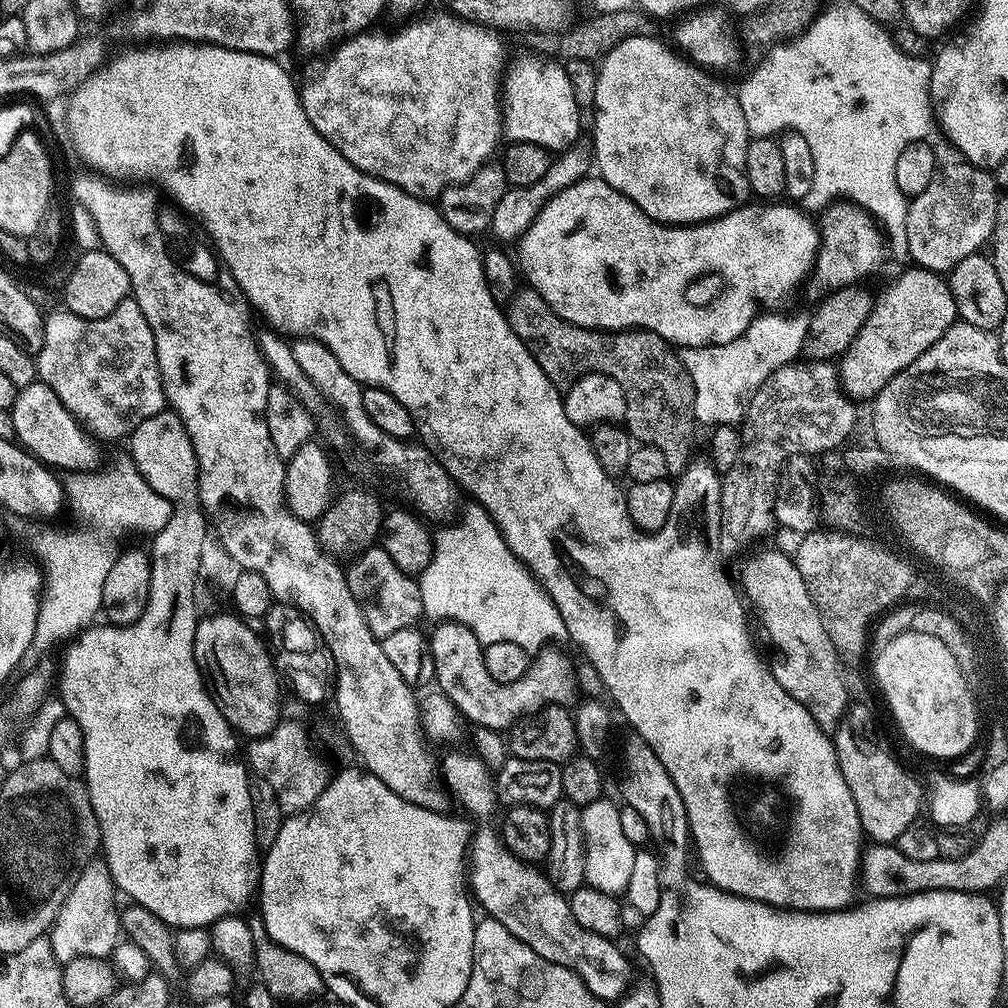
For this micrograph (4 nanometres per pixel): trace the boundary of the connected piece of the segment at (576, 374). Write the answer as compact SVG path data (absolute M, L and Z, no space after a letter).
M531 286L521 287L509 298L506 305L508 324L518 334L518 338L532 352L532 357L542 366L546 378L554 382L554 386L561 390L572 387L575 380L580 380L586 374L597 372L606 374L622 386L624 397L628 403L626 417L626 431L633 441L640 444L653 444L662 450L666 458L669 473L679 474L688 467L692 456L692 424L697 423L694 414L694 382L690 374L684 369L680 361L680 353L673 345L669 344L656 332L643 330L593 330L574 326L566 322L538 294Z

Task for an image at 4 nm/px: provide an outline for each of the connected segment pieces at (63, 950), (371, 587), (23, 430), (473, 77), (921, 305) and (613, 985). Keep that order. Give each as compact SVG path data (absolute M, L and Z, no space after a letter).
M94 858L78 874L70 894L66 894L66 902L56 915L56 921L50 929L52 949L57 960L67 962L83 956L113 955L113 949L121 939L121 909L116 906L118 889L112 881L108 863L103 858Z
M382 546L367 548L362 555L355 557L347 565L346 575L350 594L354 594L354 602L362 610L362 618L366 618L366 626L370 626L370 634L381 641L397 630L413 627L416 619L424 616L422 594L415 576L408 576L398 566L394 566L394 558L386 554Z
M37 382L19 389L10 411L16 430L15 439L37 460L42 460L57 469L68 468L67 470L78 470L91 465L88 463L96 456L95 450L92 449L93 441L86 435L85 429L68 413L66 406L62 406L58 394L54 394L50 386Z
M455 14L447 15L432 16L429 20L408 24L401 32L392 32L389 36L379 36L376 30L353 36L333 51L337 52L329 58L328 65L305 88L303 85L299 89L300 105L302 110L306 110L306 118L310 118L314 130L318 130L318 134L322 134L322 138L326 138L326 142L330 142L330 146L334 146L334 150L338 150L342 158L346 158L346 162L362 170L365 176L385 180L406 194L426 201L439 197L450 185L460 184L471 178L479 168L483 168L495 157L492 155L495 154L496 147L498 152L502 144L502 73L506 68L506 59L504 60L504 44L500 41L501 33L485 28L482 24L462 22Z
M912 266L909 269L909 272L902 273L881 296L875 297L870 318L866 318L854 342L850 342L848 349L839 357L840 387L843 388L844 395L853 401L871 401L875 398L899 372L906 370L910 362L914 362L914 358L926 354L926 350L930 350L930 346L934 346L934 342L938 342L938 338L946 334L951 324L957 323L956 303L952 291L948 289L947 279L941 273L932 272L928 268Z
M495 827L482 829L473 840L471 837L470 892L475 903L479 907L481 904L491 919L502 922L514 938L526 942L526 946L546 958L546 962L554 962L578 974L594 995L615 997L629 987L628 960L620 953L616 942L586 930L578 918L574 918L568 905L569 897L558 892L537 865L519 860L505 846Z

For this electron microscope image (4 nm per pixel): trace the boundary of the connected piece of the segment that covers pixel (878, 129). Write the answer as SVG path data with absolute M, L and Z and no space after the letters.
M855 2L840 4L837 8L828 8L824 13L822 12L813 19L805 32L787 42L781 42L771 47L767 51L769 52L768 60L762 61L750 76L741 82L740 88L738 87L738 95L742 106L742 114L746 114L746 126L753 137L775 137L785 130L802 134L802 138L806 138L806 142L810 145L810 154L814 154L814 186L810 190L810 194L806 194L806 198L802 201L803 207L809 213L820 214L829 204L839 198L845 198L847 201L859 205L882 225L883 231L886 233L891 257L893 254L896 261L907 263L911 259L906 235L906 218L908 217L910 200L909 197L902 194L902 190L898 190L898 182L894 179L894 165L898 163L898 157L901 156L902 150L906 150L906 146L925 139L929 135L927 132L934 128L932 95L930 94L932 65L925 57L906 54L897 46L889 29L880 25L874 18L870 18L870 14L862 11Z

